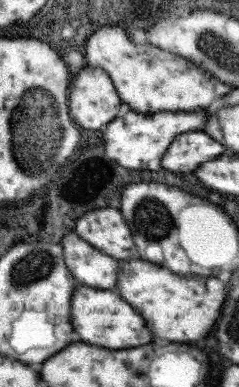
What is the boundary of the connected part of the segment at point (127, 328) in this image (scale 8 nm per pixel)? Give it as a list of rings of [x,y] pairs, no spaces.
[[[81,284],[75,285],[70,297],[69,315],[71,327],[77,333],[79,341],[99,345],[105,349],[137,347],[149,343],[149,331],[143,325],[143,319],[112,290],[98,290]]]

